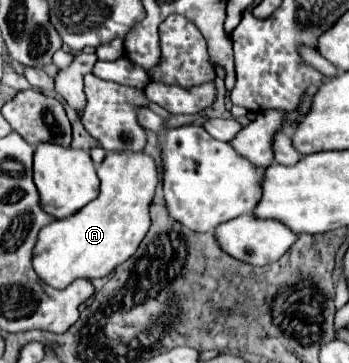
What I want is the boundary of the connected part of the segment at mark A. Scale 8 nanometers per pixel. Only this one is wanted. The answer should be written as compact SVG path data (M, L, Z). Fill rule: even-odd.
M108 152L98 166L100 196L70 218L50 222L38 234L34 246L34 272L52 288L66 288L78 278L96 280L108 276L116 266L128 260L140 246L150 228L148 206L158 184L158 170L144 152Z

